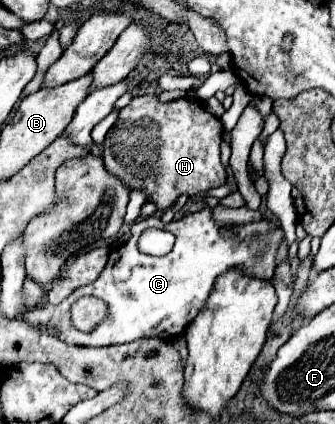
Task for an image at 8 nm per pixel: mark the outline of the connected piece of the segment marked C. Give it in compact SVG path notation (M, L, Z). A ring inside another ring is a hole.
M210 207L190 213L180 221L172 221L170 225L164 225L154 215L140 219L132 225L130 241L110 253L102 275L94 283L78 287L56 307L46 303L44 307L30 309L24 315L24 321L28 321L30 325L38 327L44 333L62 339L68 345L104 347L104 345L122 345L134 339L142 339L144 335L166 337L166 339L178 337L182 335L186 325L198 315L198 311L204 307L208 295L214 289L216 279L222 273L230 269L242 269L246 277L258 277L266 281L272 279L272 263L276 267L276 253L280 243L284 241L284 229L278 221L262 219L262 221L232 225L230 227L232 237L224 237L220 231L222 227L214 221ZM150 227L156 229L162 227L176 235L174 249L168 255L152 257L138 251L138 239ZM84 295L94 295L106 301L110 307L108 321L100 323L90 333L90 337L78 331L70 319L70 305Z

